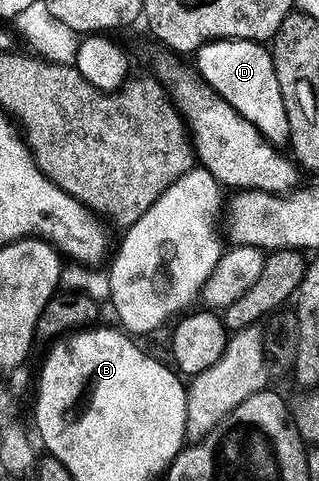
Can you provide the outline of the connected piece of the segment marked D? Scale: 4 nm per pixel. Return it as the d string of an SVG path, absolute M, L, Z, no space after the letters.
M216 38L195 50L194 65L205 84L222 95L243 118L250 120L267 142L277 148L288 146L290 124L286 120L286 104L282 88L278 88L271 49L263 41Z

